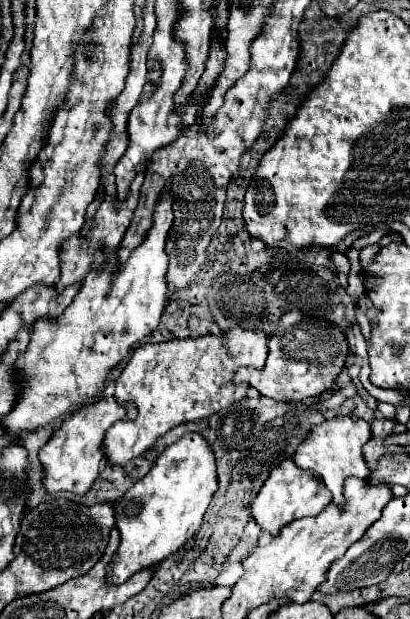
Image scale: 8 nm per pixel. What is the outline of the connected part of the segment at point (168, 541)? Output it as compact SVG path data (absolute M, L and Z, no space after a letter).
M186 433L172 445L168 445L162 455L156 459L154 467L146 477L136 481L132 489L124 493L122 499L114 503L116 507L116 527L120 531L120 547L108 567L108 583L118 585L130 579L144 567L154 567L156 563L164 561L172 553L176 553L188 539L194 537L198 527L202 525L202 517L212 501L212 495L218 489L218 475L216 475L216 457L210 443L200 433Z

